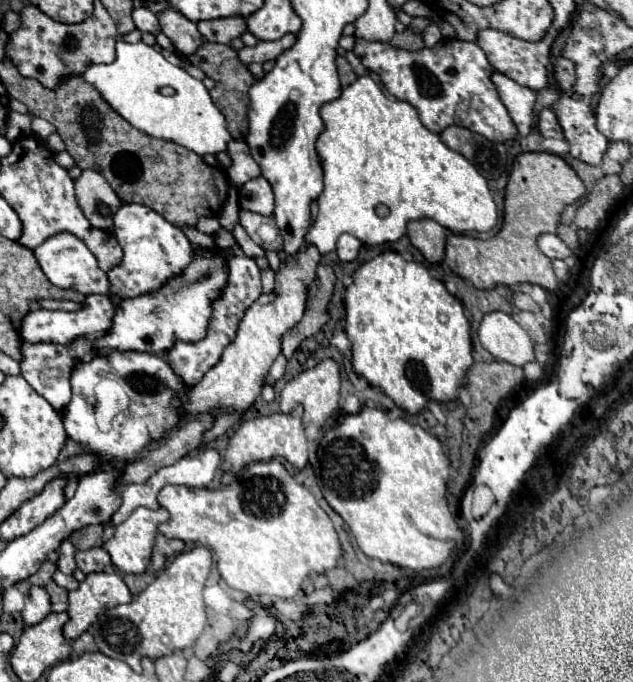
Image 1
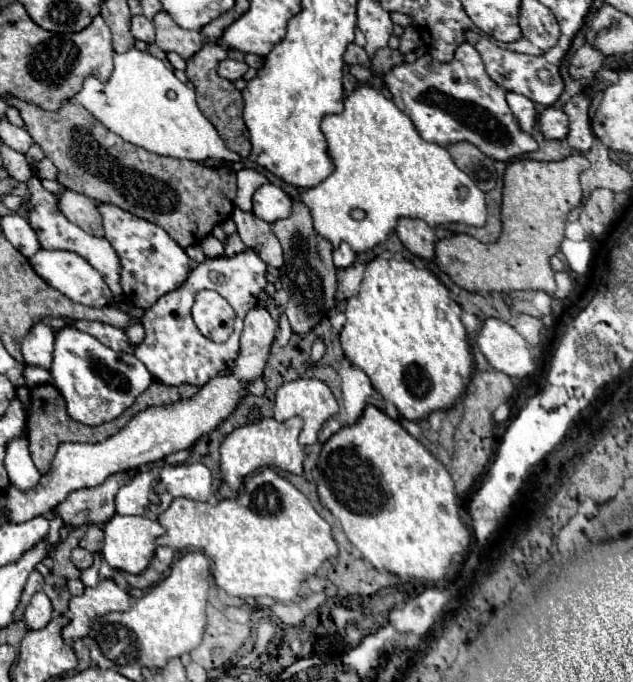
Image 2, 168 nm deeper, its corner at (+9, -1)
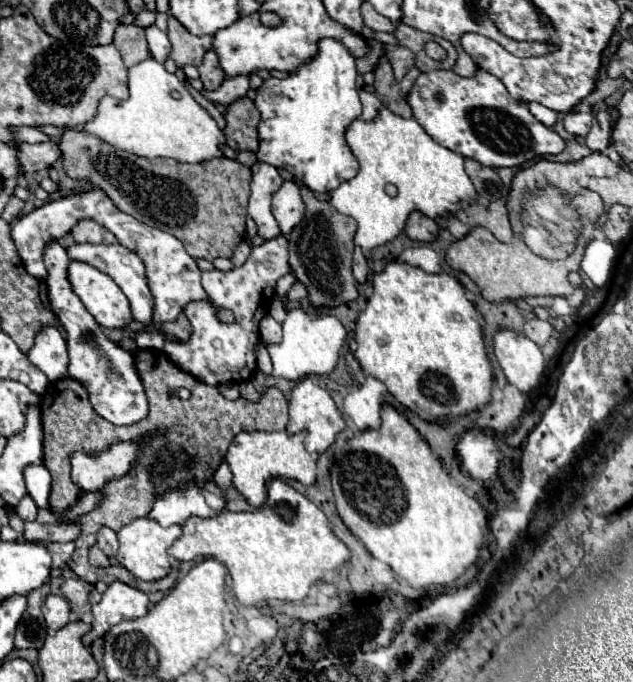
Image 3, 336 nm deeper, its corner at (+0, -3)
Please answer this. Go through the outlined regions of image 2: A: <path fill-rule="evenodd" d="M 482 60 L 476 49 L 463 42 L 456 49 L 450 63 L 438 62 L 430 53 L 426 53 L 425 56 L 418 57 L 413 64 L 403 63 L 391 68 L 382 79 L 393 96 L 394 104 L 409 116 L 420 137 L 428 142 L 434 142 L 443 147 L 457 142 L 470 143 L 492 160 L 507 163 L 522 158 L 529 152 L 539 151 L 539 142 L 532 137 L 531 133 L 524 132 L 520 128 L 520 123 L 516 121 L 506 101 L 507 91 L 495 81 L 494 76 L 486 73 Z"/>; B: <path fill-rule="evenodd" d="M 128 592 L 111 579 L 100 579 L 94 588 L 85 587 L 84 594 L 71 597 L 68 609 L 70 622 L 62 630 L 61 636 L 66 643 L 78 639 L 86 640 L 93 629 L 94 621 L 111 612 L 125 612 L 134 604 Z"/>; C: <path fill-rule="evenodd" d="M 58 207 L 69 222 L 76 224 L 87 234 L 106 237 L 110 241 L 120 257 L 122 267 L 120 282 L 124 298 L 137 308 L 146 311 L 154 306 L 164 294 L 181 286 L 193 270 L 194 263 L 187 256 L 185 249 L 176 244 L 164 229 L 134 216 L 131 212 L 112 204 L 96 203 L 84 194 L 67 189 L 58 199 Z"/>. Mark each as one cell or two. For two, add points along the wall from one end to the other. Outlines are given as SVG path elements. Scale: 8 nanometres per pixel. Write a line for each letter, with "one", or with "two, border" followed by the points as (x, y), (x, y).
A: one
B: one
C: two, border (97, 203), (96, 208), (101, 217), (105, 236)

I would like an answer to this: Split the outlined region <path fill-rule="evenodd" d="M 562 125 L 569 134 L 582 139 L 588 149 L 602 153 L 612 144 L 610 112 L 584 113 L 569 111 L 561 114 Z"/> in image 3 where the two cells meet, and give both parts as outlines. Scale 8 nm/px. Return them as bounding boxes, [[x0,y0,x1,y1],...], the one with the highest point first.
[[560,110,594,139],[582,110,612,153]]

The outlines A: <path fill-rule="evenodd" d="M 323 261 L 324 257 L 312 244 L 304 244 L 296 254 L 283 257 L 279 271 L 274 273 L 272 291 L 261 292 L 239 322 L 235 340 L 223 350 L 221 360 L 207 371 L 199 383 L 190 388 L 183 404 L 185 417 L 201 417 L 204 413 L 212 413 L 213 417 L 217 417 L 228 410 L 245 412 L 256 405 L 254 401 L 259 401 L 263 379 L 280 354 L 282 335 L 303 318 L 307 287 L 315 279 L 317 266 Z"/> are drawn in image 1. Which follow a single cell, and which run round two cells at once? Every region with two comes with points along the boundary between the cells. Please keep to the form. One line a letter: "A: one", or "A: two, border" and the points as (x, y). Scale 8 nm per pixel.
A: one

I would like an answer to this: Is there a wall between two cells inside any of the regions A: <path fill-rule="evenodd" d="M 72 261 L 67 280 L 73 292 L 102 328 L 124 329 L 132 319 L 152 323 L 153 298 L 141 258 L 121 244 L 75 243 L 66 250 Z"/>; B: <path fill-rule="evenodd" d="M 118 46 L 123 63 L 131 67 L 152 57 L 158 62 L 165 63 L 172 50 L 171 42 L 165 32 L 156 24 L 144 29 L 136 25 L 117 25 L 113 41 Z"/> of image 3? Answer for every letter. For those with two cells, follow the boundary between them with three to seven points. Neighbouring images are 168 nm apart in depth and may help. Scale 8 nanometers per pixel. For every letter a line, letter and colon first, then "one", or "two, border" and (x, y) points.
A: two, border (72, 260), (85, 261), (103, 271), (126, 297), (133, 318)
B: two, border (144, 29), (148, 51), (151, 56)

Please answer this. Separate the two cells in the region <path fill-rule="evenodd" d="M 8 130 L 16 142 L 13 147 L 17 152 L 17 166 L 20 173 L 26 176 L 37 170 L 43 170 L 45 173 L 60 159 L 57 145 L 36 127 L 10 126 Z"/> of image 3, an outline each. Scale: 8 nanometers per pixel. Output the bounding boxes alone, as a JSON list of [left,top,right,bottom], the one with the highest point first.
[[8,126,50,144],[13,141,60,176]]

